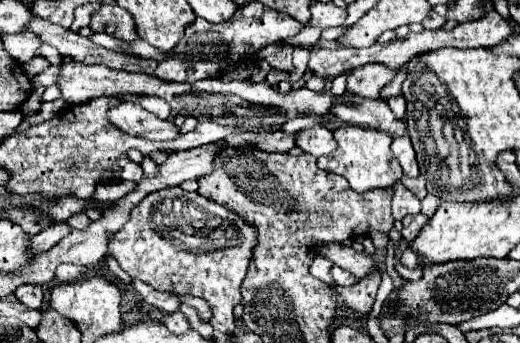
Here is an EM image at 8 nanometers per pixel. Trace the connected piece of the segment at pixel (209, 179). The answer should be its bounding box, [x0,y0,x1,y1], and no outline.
[196,145,394,263]

